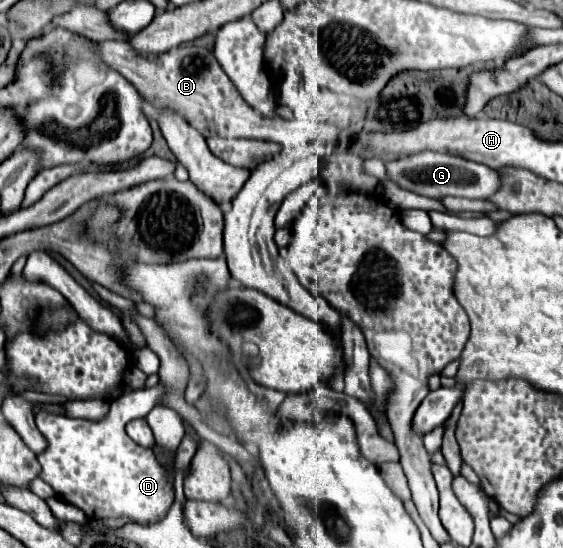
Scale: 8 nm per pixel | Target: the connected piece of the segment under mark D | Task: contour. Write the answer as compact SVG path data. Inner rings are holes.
M162 384L126 392L112 400L110 414L98 422L40 410L36 414L36 426L48 442L46 450L38 454L42 466L40 478L52 486L58 498L80 508L88 518L130 518L144 526L158 524L174 502L172 478L158 464L152 450L128 438L124 426L134 418L144 418L164 393Z

